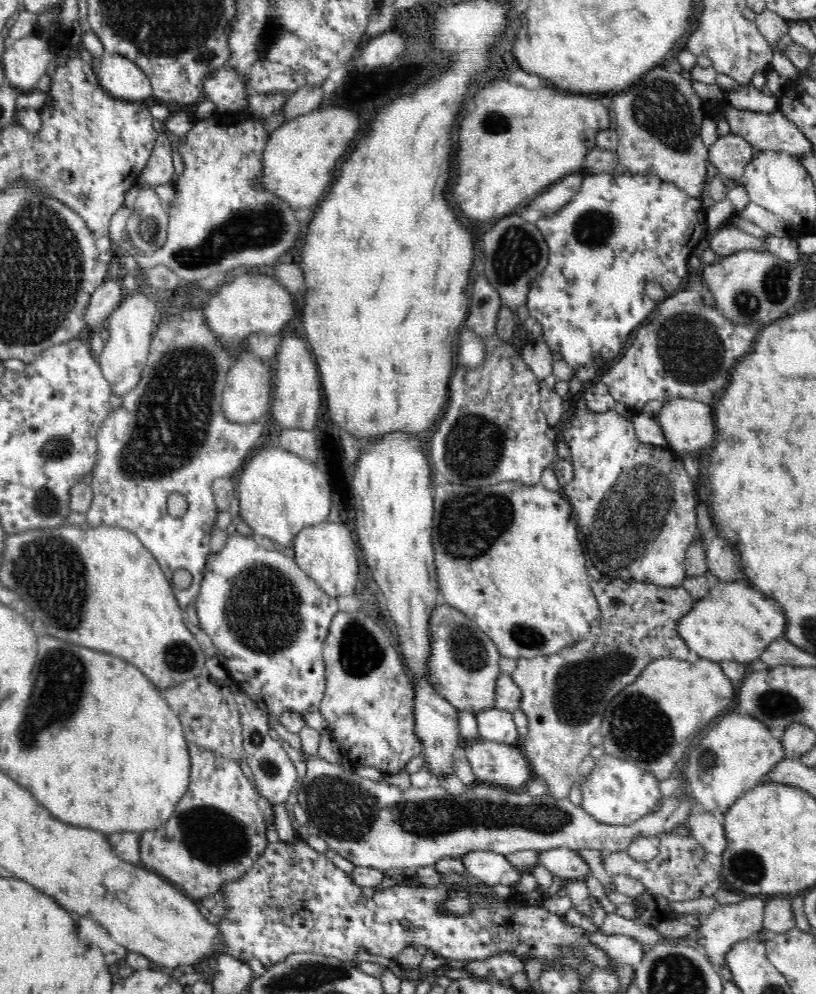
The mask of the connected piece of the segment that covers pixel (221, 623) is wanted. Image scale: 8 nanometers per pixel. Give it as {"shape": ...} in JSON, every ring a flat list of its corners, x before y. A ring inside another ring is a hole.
{"shape":[[229,535,224,549,206,559,203,577,196,596,199,625,211,638,221,663,231,674,230,678,266,714,279,718,284,712,319,712,326,692,323,647,332,620,339,612,334,597,322,591,304,569,288,558,282,550,270,546,256,537]]}

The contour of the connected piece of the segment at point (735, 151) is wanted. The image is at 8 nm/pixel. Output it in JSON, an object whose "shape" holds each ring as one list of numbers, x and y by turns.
{"shape":[[729,133,716,140,709,149,709,162,716,167,718,174,740,184,740,176,746,164,752,160,756,150,742,137]]}

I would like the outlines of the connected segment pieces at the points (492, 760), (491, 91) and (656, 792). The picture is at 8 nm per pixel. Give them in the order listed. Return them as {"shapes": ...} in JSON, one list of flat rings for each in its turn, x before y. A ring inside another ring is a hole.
{"shapes":[[[483,739,481,743,472,744,464,750,470,764,470,772,475,775,475,779,478,781,486,781,509,791,524,791,533,779,531,766,520,745,502,744]],[[492,80,490,86,478,90,474,94,474,98,468,102,468,106,464,108,464,114,462,114,462,120,458,124,458,148,456,148,456,182,454,186,447,191,447,198,454,207,454,210,458,208,458,211,462,216,466,216,468,220,480,220,486,222,503,219,510,212,520,206,522,202,528,202,530,198,536,198,539,193,546,191,548,186,552,186,554,182,558,182,560,178,568,176,568,174,574,174,574,172,584,172,584,158,590,150,590,146,594,144,594,136,600,132,600,130,606,130,610,126,610,116,608,116,608,110,606,106,600,102,600,100,594,100,590,96,582,96,582,94,566,94,566,92,558,92,554,88,538,88,538,90,528,90,524,86,516,86,516,84,510,84,506,80]],[[603,754,595,761,591,773,581,785,581,805,596,820,602,824,615,824,616,826,628,826,636,822,642,816,651,812,662,795,658,780,654,772,644,772,636,764]]]}

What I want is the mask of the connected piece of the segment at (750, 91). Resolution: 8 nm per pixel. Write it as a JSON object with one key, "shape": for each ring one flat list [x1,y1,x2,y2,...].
{"shape":[[752,84,738,85,736,90,723,91,723,94,735,109,765,113,779,110,776,96,766,95]]}

